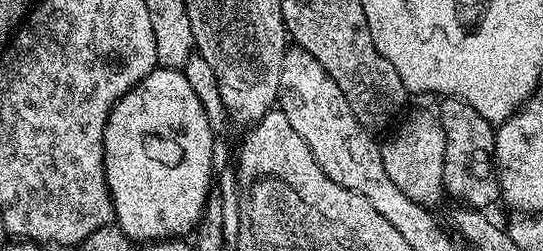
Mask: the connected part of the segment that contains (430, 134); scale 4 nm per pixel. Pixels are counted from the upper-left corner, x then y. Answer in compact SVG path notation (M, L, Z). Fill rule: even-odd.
M436 111L413 112L403 120L384 137L386 140L381 144L383 170L387 170L387 178L391 178L391 182L395 182L395 186L399 186L399 190L403 190L407 198L411 198L411 202L417 202L430 210L436 209L436 204L440 202L441 196L443 197L445 186L445 135L440 115Z

